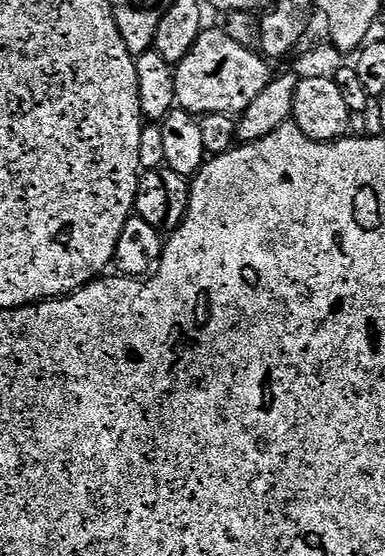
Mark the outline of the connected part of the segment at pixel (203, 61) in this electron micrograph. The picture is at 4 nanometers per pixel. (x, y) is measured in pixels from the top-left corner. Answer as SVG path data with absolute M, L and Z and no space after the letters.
M205 29L196 44L175 67L176 100L181 110L193 116L226 114L240 116L268 86L269 63L255 50L234 44L223 29Z

